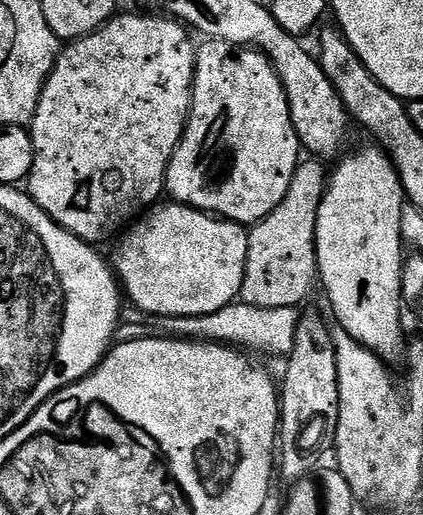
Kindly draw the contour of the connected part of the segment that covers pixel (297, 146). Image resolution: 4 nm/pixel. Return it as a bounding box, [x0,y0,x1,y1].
[165,39,303,226]

